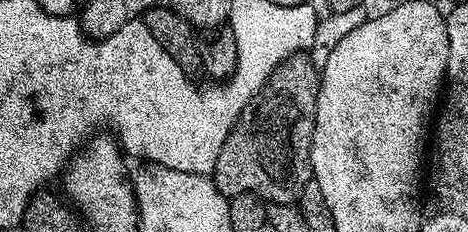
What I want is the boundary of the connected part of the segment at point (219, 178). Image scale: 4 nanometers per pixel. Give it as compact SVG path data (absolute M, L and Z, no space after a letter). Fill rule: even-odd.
M305 54L290 56L283 61L274 72L267 78L265 85L249 99L248 106L239 114L235 126L231 130L229 142L225 146L225 151L219 153L219 158L215 162L211 173L211 179L216 188L223 188L225 192L232 192L234 196L239 193L251 192L269 204L293 204L291 198L300 191L301 185L307 186L313 180L313 167L311 166L311 142L313 141L313 131L315 130L315 110L317 109L317 85L319 83L319 68L315 63L305 57Z

